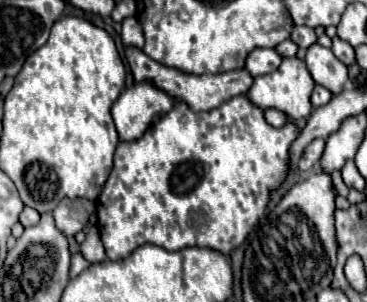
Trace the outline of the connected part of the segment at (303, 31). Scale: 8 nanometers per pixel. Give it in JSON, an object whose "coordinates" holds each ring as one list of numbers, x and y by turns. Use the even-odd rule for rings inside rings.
{"coordinates":[[294,26,294,30,292,30,292,36,290,36,290,38,298,44,300,52,304,52,306,48,310,48,312,44,316,44,316,42,318,42,316,32,314,32,312,28,308,28,308,26]]}

